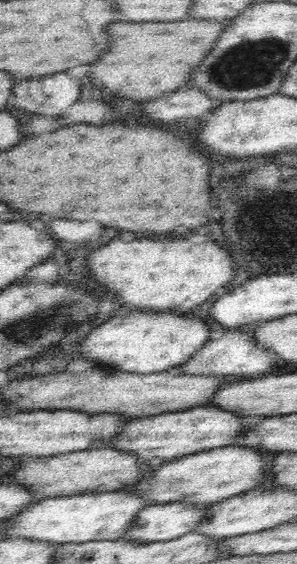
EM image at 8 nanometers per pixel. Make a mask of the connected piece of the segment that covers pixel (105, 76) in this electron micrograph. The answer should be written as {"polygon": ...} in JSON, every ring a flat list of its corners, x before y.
{"polygon":[[187,18,183,22,131,22,107,28,111,46,107,54,91,66,91,82,131,100,155,100,169,96,189,84,189,76,221,38,227,19]]}

